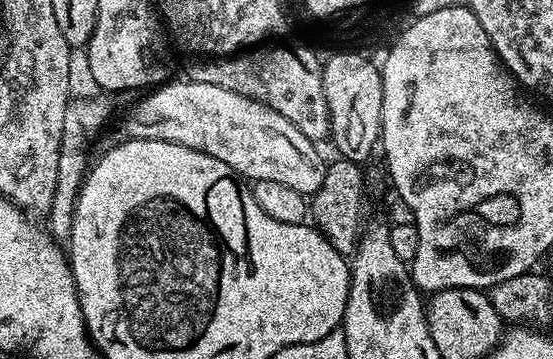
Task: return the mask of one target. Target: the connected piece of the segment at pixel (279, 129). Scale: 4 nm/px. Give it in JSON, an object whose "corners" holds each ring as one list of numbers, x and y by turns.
{"corners":[[192,79,173,80,140,95,143,97,123,120,126,137,189,146,209,154,216,163,225,162,225,166,248,182,281,182,308,198,321,190,327,169,325,159,315,149,318,148,316,141,305,138,289,118,281,118,277,110,233,90,225,90,225,86]]}

